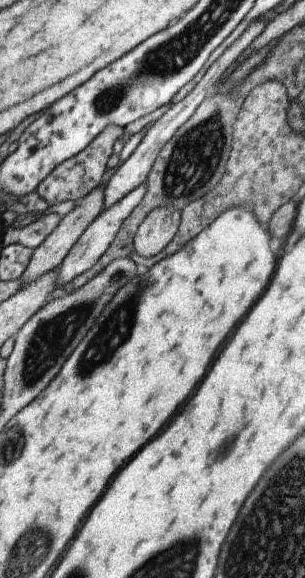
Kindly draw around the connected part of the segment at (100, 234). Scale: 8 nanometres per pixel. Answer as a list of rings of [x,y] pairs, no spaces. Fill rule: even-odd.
[[[143,182],[138,188],[131,190],[127,196],[123,196],[117,204],[113,204],[111,208],[105,208],[91,224],[83,234],[81,238],[75,242],[75,246],[71,248],[67,257],[61,262],[61,265],[57,270],[57,287],[61,284],[67,284],[67,282],[73,281],[77,276],[87,272],[90,268],[97,263],[97,260],[103,256],[107,251],[107,248],[113,243],[113,240],[119,234],[125,218],[139,206],[139,202],[143,200],[143,196],[147,193],[147,184]]]

